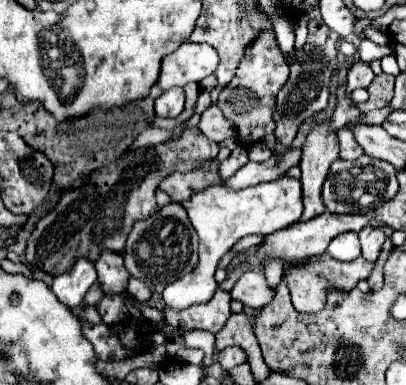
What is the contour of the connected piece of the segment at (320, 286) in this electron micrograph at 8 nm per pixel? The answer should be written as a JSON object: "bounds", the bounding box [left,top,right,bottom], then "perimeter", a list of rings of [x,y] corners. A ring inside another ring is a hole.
{"bounds":[284,254,374,312],"perimeter":[[[322,254],[322,256],[316,256],[312,260],[306,260],[306,262],[294,266],[294,268],[290,268],[286,272],[284,280],[288,282],[288,288],[294,294],[298,312],[318,312],[320,308],[324,308],[326,296],[330,292],[352,290],[358,284],[358,280],[370,276],[372,268],[374,268],[374,264],[366,262],[364,258],[358,258],[358,260],[352,260],[352,262],[336,262],[328,254]]]}

